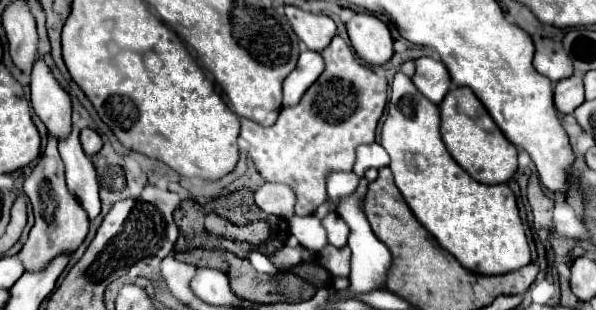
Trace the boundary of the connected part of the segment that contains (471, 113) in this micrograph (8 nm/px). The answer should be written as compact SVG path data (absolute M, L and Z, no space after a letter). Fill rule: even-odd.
M451 88L441 108L441 136L451 156L483 184L507 182L517 170L517 148L503 136L471 88Z

